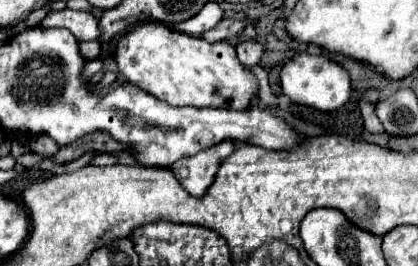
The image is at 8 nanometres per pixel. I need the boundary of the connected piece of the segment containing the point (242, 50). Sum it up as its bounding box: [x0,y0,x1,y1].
[237,41,263,67]

